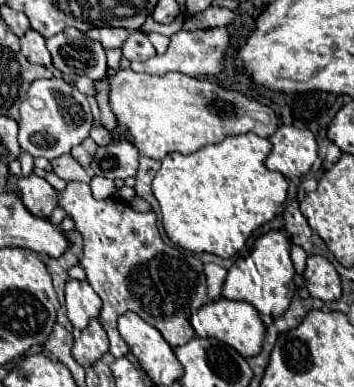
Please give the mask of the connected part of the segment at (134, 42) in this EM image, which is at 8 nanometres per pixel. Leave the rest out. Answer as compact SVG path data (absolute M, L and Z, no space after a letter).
M137 30L137 32L131 32L129 38L125 40L125 44L123 44L123 56L127 60L147 60L147 58L155 56L155 48L149 42L147 34L143 34L143 32Z

